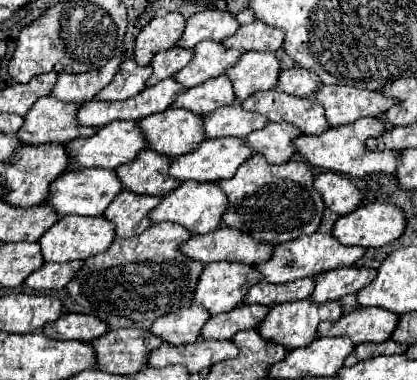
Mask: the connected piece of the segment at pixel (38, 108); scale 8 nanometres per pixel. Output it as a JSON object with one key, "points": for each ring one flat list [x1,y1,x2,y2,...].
{"points":[[44,96,28,110,18,130,22,144,66,144,76,138,94,134,96,128,76,124,78,104,66,104,52,96]]}

